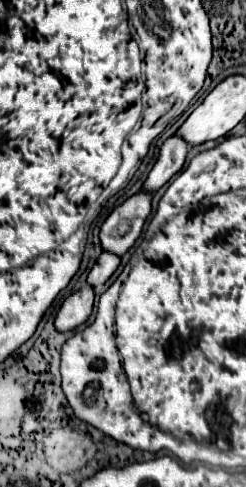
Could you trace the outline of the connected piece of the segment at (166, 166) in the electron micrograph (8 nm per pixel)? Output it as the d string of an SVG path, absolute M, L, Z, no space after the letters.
M179 134L167 138L161 146L161 154L159 154L153 170L149 172L147 182L143 184L143 190L157 192L171 176L175 176L183 168L187 152L189 152L189 144Z

